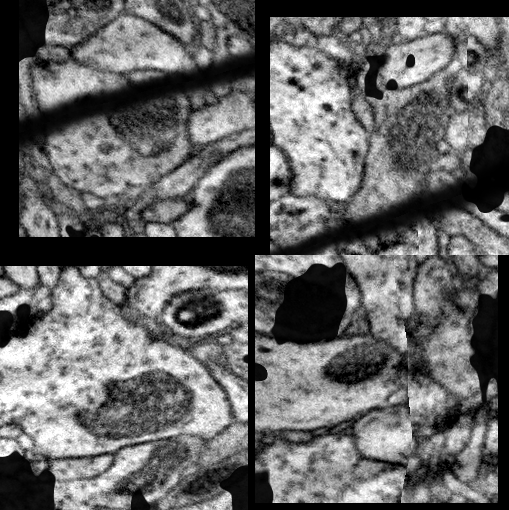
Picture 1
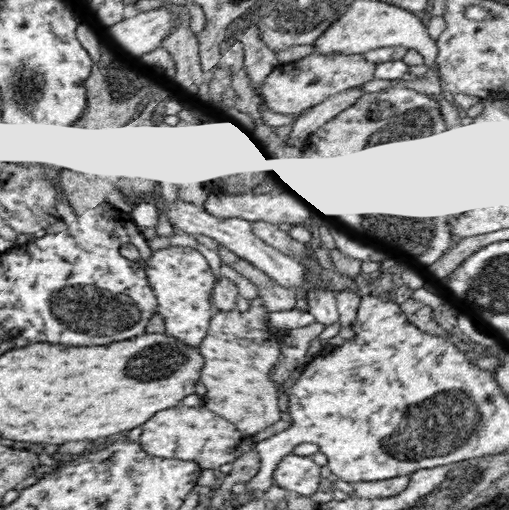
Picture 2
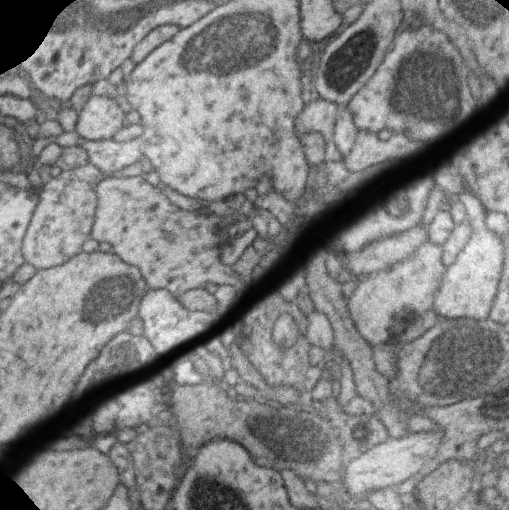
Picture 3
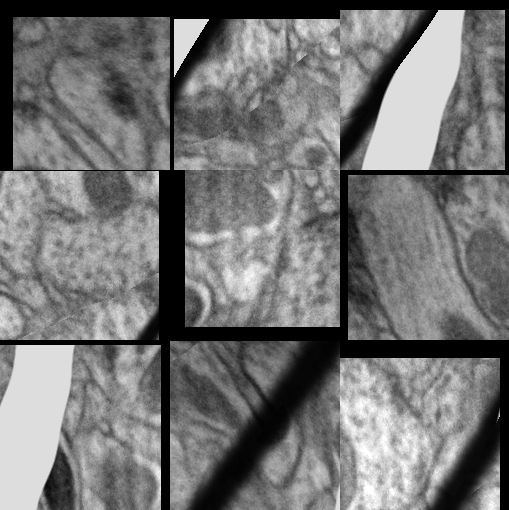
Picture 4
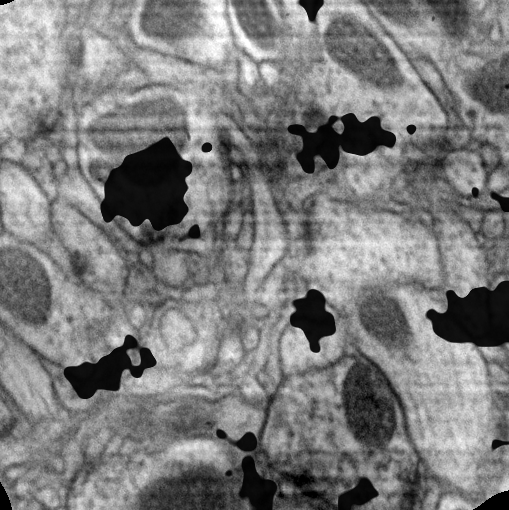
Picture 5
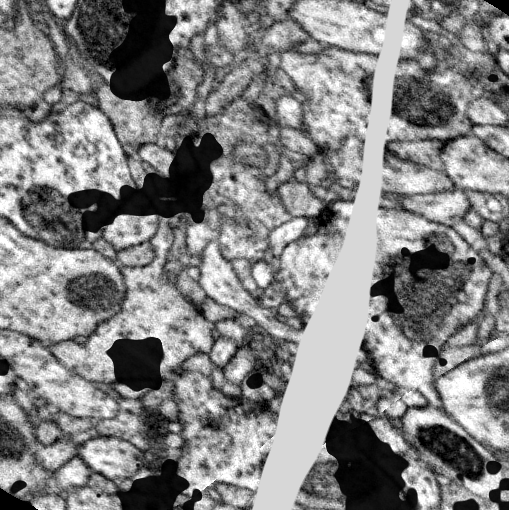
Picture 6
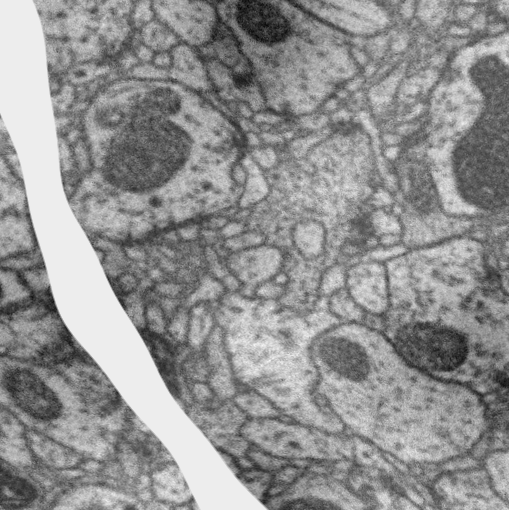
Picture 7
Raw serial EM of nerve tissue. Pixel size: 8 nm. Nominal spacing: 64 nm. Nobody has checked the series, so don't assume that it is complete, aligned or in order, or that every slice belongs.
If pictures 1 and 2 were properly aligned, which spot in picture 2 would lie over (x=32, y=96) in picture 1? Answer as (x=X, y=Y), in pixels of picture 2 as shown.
(x=261, y=91)

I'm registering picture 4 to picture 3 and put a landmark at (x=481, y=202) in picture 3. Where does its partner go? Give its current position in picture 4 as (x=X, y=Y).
(x=334, y=213)

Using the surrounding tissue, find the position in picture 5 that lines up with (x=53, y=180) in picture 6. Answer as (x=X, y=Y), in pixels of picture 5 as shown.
(x=348, y=431)

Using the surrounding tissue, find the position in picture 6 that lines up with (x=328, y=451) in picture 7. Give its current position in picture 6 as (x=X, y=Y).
(x=41, y=378)

